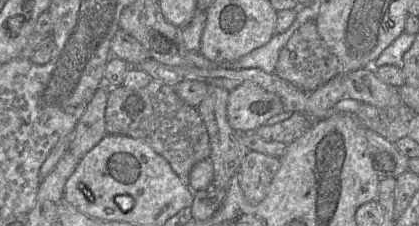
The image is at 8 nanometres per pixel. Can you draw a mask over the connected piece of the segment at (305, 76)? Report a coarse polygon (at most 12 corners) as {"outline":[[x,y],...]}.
{"outline":[[303,24],[282,49],[277,76],[307,94],[342,66]]}

